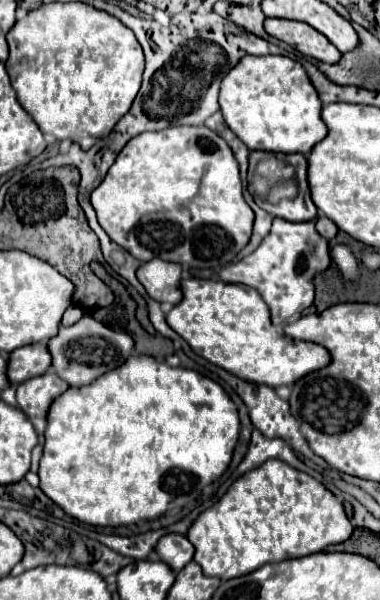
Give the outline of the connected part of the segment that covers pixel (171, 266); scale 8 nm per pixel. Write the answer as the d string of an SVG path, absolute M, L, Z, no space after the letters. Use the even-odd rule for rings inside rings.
M152 258L138 268L138 280L146 288L148 296L156 302L170 302L178 304L182 300L180 292L180 276L182 266L176 262L164 262Z

